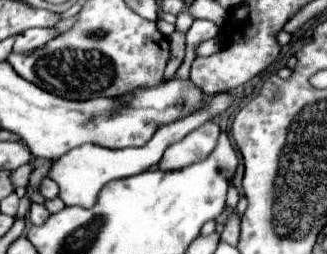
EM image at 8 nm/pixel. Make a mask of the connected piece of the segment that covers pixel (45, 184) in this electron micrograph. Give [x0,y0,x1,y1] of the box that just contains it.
[39,179,59,199]

